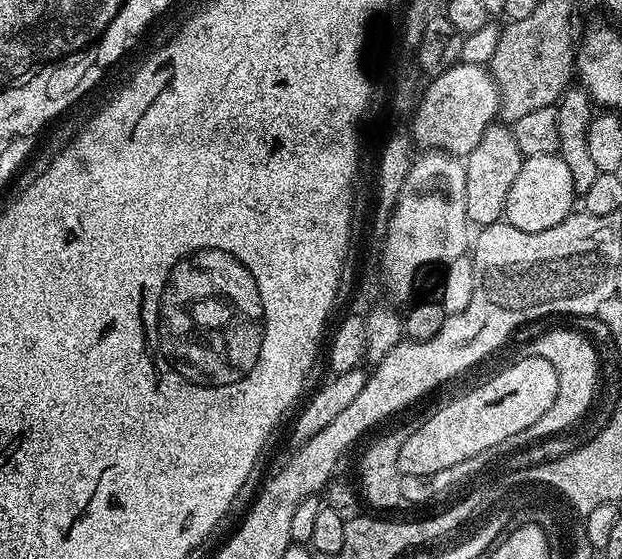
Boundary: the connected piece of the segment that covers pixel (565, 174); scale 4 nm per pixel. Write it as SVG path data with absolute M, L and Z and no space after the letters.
M535 155L522 160L519 175L507 191L504 220L519 231L547 231L555 223L563 223L574 212L573 200L578 196L571 183L571 171L559 155Z

